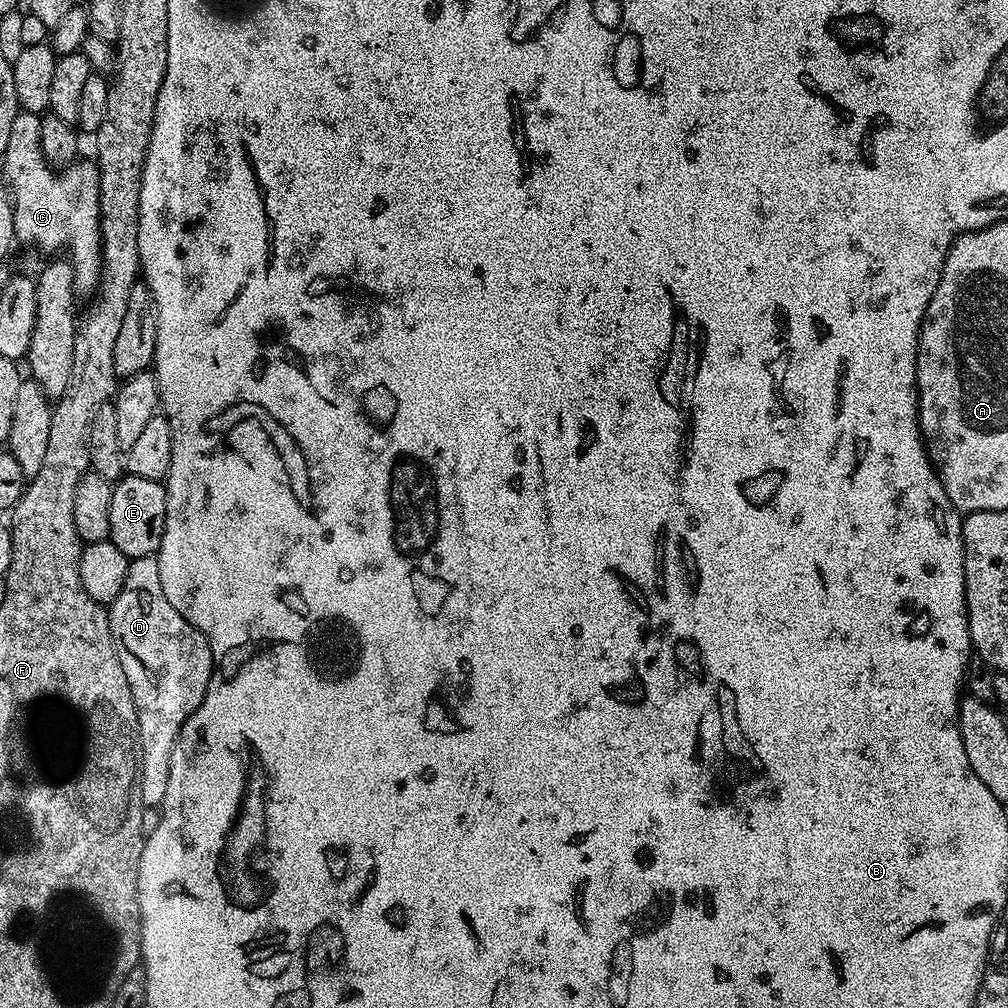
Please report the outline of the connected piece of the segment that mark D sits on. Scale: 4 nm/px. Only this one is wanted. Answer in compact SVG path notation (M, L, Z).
M147 556L131 561L128 566L128 577L124 583L122 594L107 605L110 618L110 630L118 650L118 658L122 662L122 670L126 674L126 682L130 682L130 690L134 694L134 706L138 710L138 726L140 727L140 785L142 786L142 802L149 808L159 809L166 798L166 786L170 783L170 754L174 754L174 746L186 718L202 706L208 684L212 681L212 651L210 642L194 627L174 606L170 606L170 598L162 591L162 570L158 570L156 556Z

